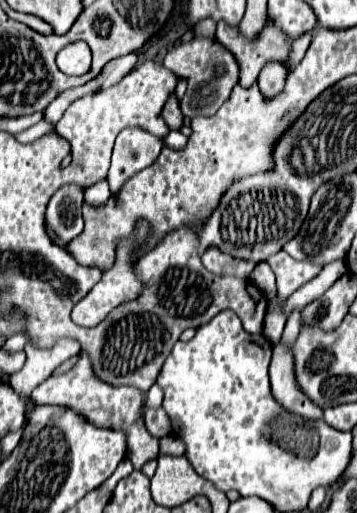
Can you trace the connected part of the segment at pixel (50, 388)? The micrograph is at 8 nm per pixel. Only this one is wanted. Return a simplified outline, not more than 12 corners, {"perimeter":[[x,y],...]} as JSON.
{"perimeter":[[87,350],[29,396],[99,428],[125,430],[135,470],[159,456],[141,420],[143,392],[93,374]]}

